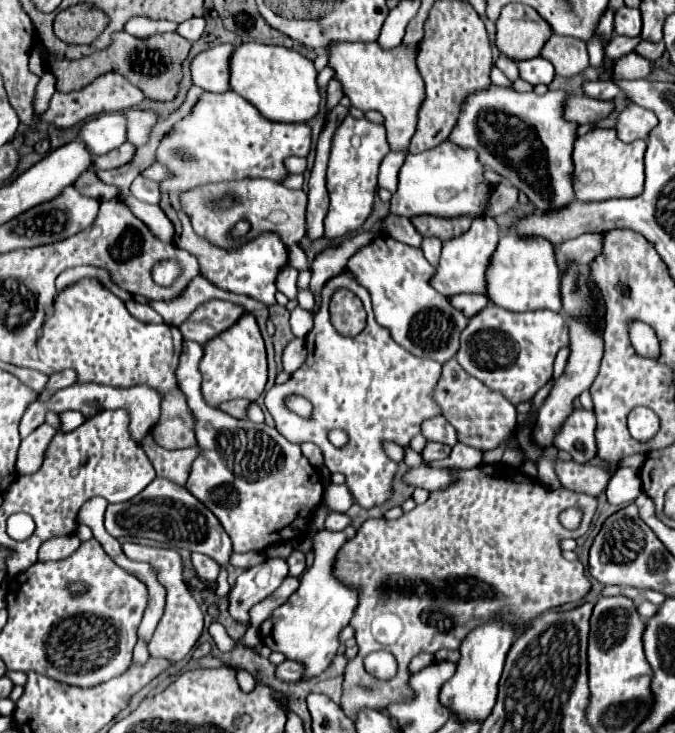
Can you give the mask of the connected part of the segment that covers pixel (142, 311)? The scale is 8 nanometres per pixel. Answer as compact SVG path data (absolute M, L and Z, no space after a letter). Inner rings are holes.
M127 301L125 305L127 305L129 313L131 313L135 319L143 321L143 323L163 323L163 317L159 317L159 313L155 313L155 309L151 309L151 307L145 305L145 303Z

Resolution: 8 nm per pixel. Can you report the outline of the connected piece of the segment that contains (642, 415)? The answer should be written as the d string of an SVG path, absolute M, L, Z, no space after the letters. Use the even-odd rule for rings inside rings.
M635 407L629 417L629 433L637 441L649 441L655 435L655 429L659 429L659 417L647 409L647 407Z

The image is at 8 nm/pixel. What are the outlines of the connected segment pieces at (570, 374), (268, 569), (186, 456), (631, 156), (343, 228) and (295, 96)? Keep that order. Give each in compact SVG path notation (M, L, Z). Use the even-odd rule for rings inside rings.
M567 319L569 323L569 329L571 329L571 355L569 355L569 363L565 367L565 373L553 381L553 387L547 395L547 399L543 401L541 409L539 409L539 415L537 415L537 441L545 447L553 447L555 443L555 437L563 425L563 421L571 415L573 407L575 407L575 399L591 387L591 383L595 381L597 373L599 373L599 363L601 363L601 357L603 357L603 337L599 337L599 333L595 333L593 327L589 327L587 323L581 323L581 321L571 321Z
M267 559L265 563L247 569L229 591L229 615L243 625L249 625L249 609L273 595L287 577L285 559Z
M147 433L147 437L143 439L143 449L153 463L157 477L165 477L177 485L187 483L187 477L191 473L191 463L199 455L199 445L191 449L175 449L175 451L163 449L161 445L155 443L153 433Z
M595 129L575 141L575 193L579 201L605 201L613 197L635 197L643 191L643 155L647 143L619 141L615 129Z
M345 117L333 137L331 159L327 167L327 189L331 197L329 213L325 215L325 237L343 237L349 231L359 229L373 209L373 197L377 191L377 173L383 157L389 153L385 129L381 123L369 119Z
M243 43L231 57L231 89L251 101L263 117L281 123L307 123L319 113L317 69L301 53L263 43Z

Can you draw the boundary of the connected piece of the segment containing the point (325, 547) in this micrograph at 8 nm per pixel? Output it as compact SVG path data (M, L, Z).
M347 527L339 533L335 531L317 531L313 537L313 565L301 575L299 589L289 597L285 605L273 611L271 619L261 625L261 641L271 651L281 651L287 659L295 659L305 663L307 671L303 679L311 679L321 675L329 663L333 661L339 649L339 633L349 625L355 605L359 605L359 593L353 587L347 587L333 575L333 565L339 549L345 541L355 537L355 527Z

